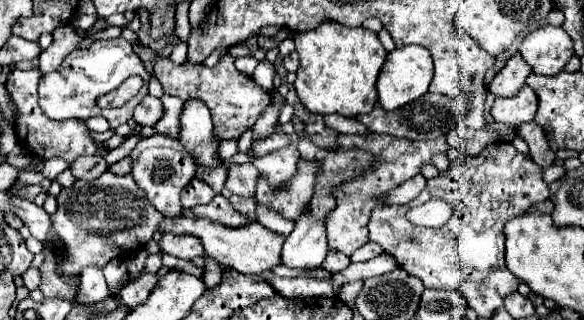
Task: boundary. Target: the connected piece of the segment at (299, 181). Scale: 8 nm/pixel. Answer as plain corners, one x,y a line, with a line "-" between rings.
298,160
296,174
284,186
272,188
264,174
258,176
256,184
256,204
268,206
282,218
296,222
306,208
310,208
310,200
314,196
314,164
310,160

